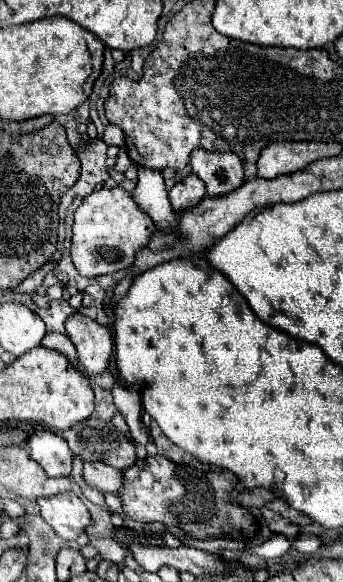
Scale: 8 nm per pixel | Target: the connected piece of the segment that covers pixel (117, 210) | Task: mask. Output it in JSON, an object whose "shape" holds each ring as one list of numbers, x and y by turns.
{"shape":[[121,186,95,190,89,196,85,196,83,204,75,210,73,242,71,242,73,264,79,270,79,274,87,276,87,278,97,278,97,276,103,276,103,274,117,274,117,272,129,268,135,262,135,254,149,244,153,232,155,232,153,220,137,206,137,202,133,200,131,192,123,190]]}

